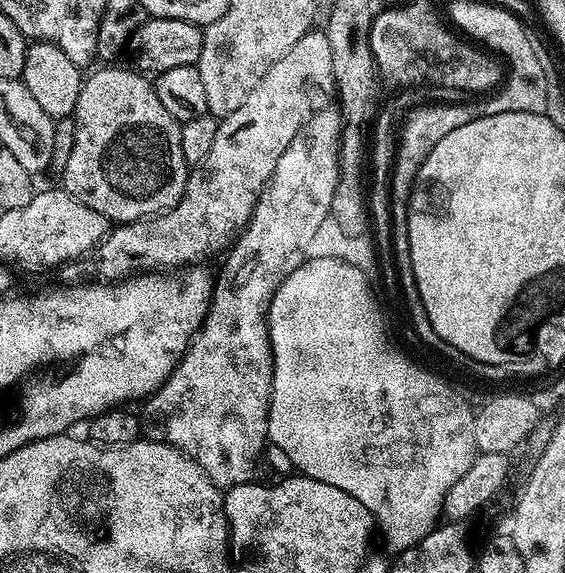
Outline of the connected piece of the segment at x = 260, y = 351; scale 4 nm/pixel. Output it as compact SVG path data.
M334 107L319 108L308 120L306 117L302 121L285 154L281 154L269 183L255 198L246 217L247 229L228 254L223 273L214 281L207 317L192 338L187 353L180 358L168 380L142 405L141 428L146 439L180 448L220 490L252 483L256 479L259 455L263 447L268 447L267 411L271 405L275 363L267 334L267 309L283 279L304 263L303 251L311 240L313 244L323 221L331 215L330 203L339 174L339 137L340 115Z

